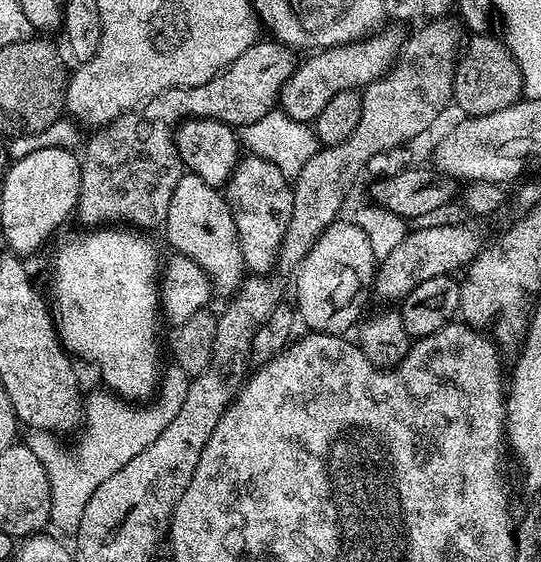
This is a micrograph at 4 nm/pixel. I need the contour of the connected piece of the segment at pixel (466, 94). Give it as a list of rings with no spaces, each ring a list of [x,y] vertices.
[[[472,35],[455,61],[453,102],[461,106],[468,117],[493,114],[494,111],[503,110],[519,102],[523,96],[521,70],[506,43],[498,35],[493,35]]]

